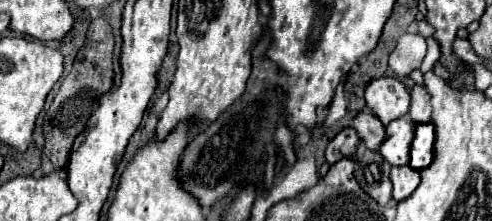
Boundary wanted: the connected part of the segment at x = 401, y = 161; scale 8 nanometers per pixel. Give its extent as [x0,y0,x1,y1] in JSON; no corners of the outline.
[379,115,415,165]

